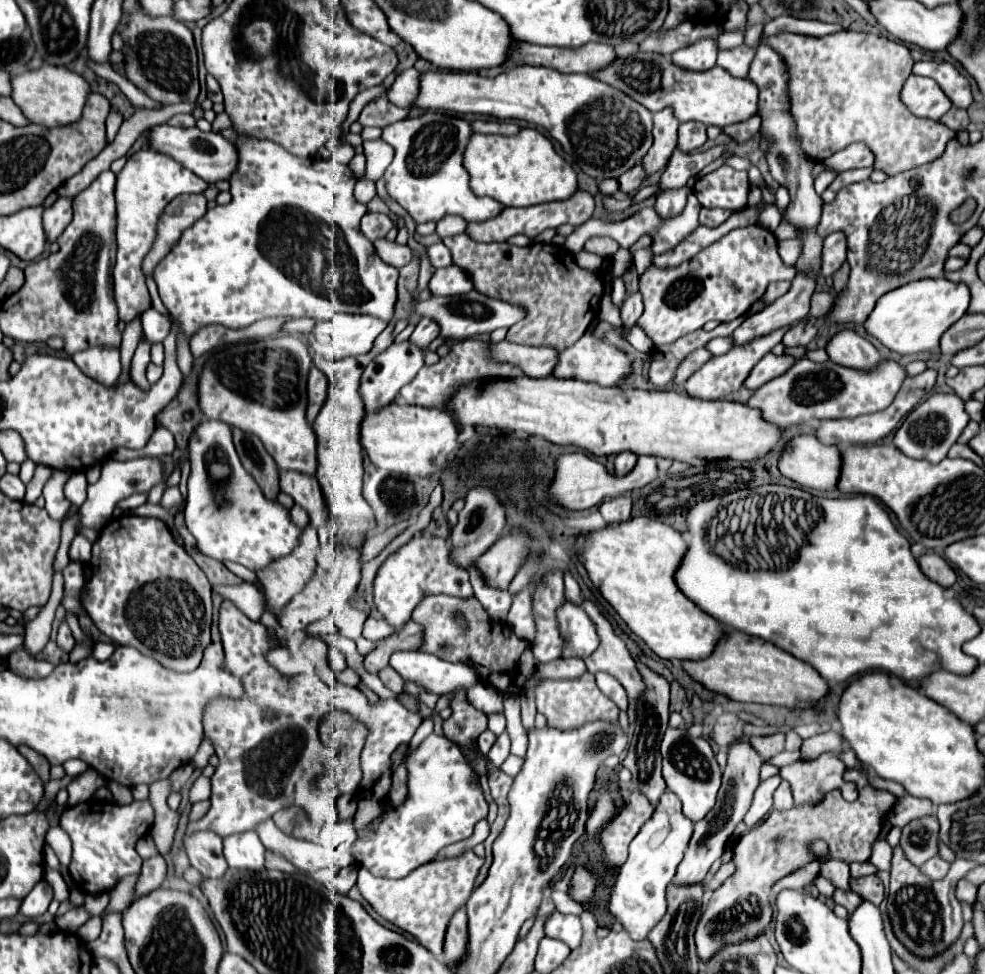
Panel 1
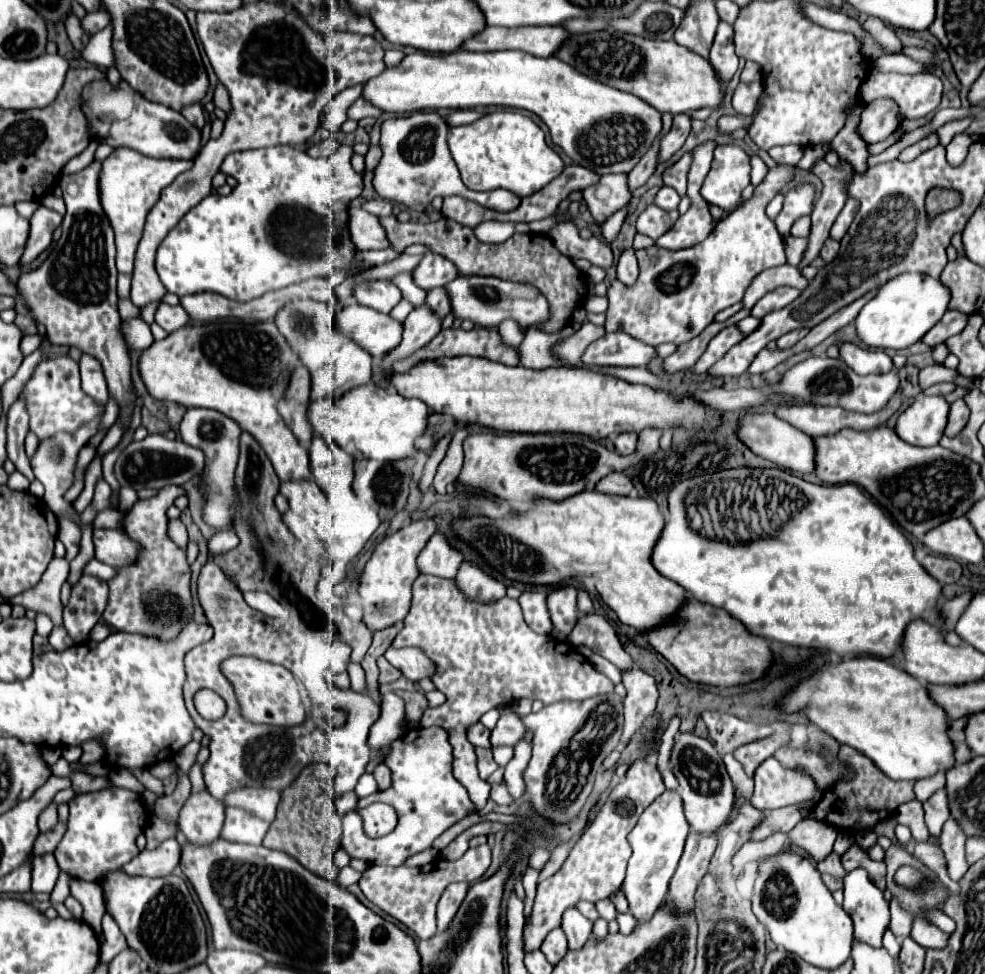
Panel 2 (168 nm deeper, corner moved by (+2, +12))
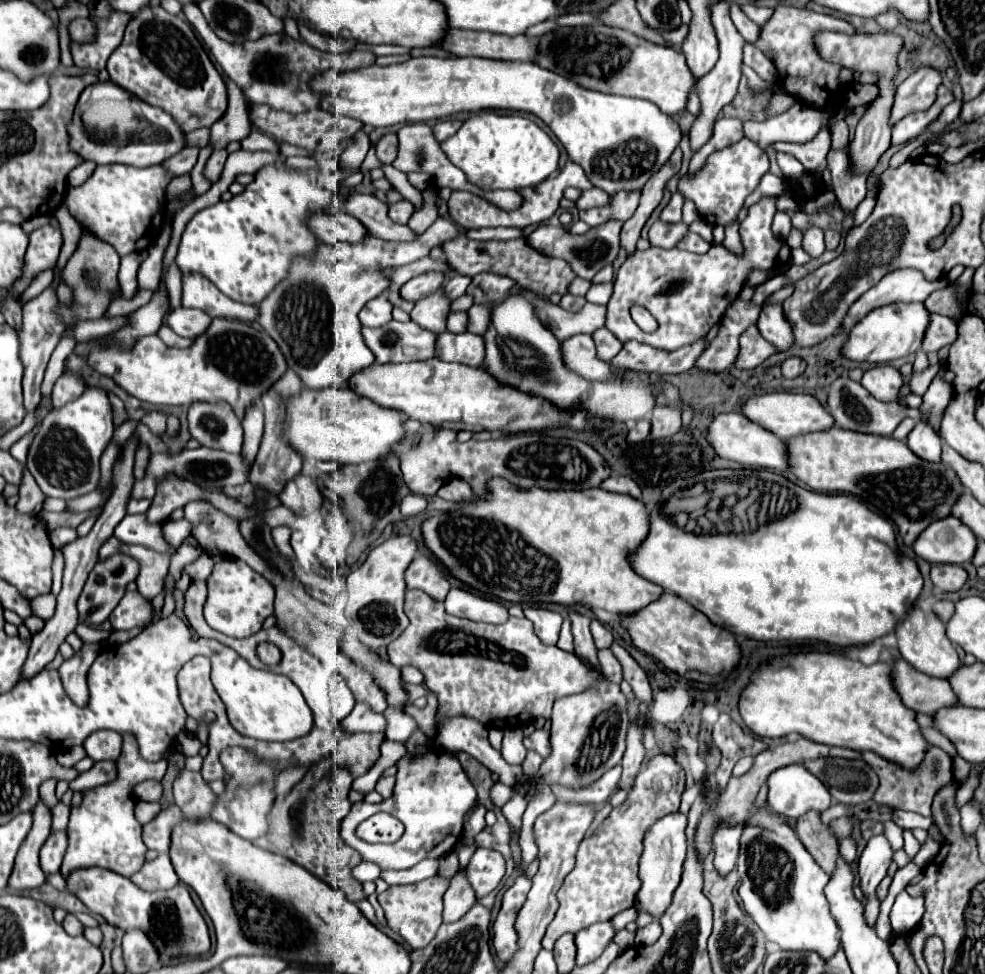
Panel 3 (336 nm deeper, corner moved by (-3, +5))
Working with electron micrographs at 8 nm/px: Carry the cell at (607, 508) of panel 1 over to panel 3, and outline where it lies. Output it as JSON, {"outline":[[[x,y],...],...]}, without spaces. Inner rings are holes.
{"outline":[[[610,477],[610,479],[606,479],[602,483],[602,489],[612,491],[612,493],[626,493],[626,495],[630,495],[634,499],[640,499],[640,495],[642,495],[638,483],[634,479],[630,479],[630,477]]]}

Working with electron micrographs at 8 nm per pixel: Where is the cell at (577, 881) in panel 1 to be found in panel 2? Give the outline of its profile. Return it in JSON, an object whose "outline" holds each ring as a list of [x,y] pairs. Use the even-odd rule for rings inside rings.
{"outline":[[[639,758],[629,766],[627,776],[611,790],[607,802],[603,804],[603,808],[599,810],[595,820],[585,828],[585,832],[581,834],[581,838],[577,840],[577,844],[573,846],[573,850],[569,852],[567,860],[557,870],[557,874],[553,874],[551,878],[543,880],[537,886],[533,912],[527,918],[525,930],[523,930],[525,954],[533,952],[535,948],[539,948],[543,944],[545,936],[561,924],[561,914],[567,908],[575,906],[577,900],[597,902],[621,888],[621,884],[625,880],[627,860],[631,856],[631,846],[627,842],[627,834],[633,830],[633,826],[637,824],[643,810],[663,790],[665,790],[665,786],[663,786],[661,774],[659,774],[653,758]]]}

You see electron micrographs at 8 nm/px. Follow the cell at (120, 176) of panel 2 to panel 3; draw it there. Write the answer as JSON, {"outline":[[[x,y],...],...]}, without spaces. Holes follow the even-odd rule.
{"outline":[[[100,165],[94,169],[94,173],[90,175],[88,181],[84,181],[80,187],[70,187],[68,195],[66,195],[66,207],[70,211],[70,215],[78,221],[78,225],[84,231],[92,231],[92,235],[96,235],[98,239],[104,239],[106,243],[110,243],[118,255],[128,255],[134,249],[138,249],[140,245],[150,245],[152,235],[156,235],[162,227],[162,213],[164,213],[164,205],[166,205],[166,185],[172,181],[170,175],[166,175],[166,171],[160,165],[154,167],[128,167],[128,165]]]}

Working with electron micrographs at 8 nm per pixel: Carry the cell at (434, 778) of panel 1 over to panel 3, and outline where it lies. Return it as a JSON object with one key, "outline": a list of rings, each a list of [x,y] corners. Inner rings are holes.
{"outline":[[[432,749],[422,757],[404,755],[398,763],[396,787],[392,797],[382,803],[354,803],[346,819],[342,821],[342,837],[354,847],[364,861],[374,861],[380,869],[410,869],[422,859],[442,857],[452,851],[452,847],[462,837],[464,815],[476,805],[476,789],[460,767],[458,759],[450,753]],[[376,813],[388,813],[402,821],[404,835],[392,845],[370,845],[356,835],[356,827]]]}

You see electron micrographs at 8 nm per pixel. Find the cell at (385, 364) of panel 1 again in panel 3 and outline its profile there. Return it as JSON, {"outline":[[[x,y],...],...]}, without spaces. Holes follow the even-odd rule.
{"outline":[[[440,287],[440,291],[434,291],[432,295],[426,295],[424,299],[418,299],[414,303],[414,309],[412,309],[410,317],[422,329],[428,329],[432,333],[440,333],[440,331],[446,331],[448,311],[450,311],[450,299],[444,295],[444,291]]]}

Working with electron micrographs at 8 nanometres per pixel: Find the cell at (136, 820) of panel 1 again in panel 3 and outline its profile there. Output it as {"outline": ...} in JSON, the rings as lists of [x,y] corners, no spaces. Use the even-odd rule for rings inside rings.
{"outline":[[[122,735],[122,753],[116,765],[116,779],[112,783],[106,783],[104,787],[82,791],[80,807],[70,811],[68,849],[62,863],[62,875],[68,875],[80,867],[102,867],[124,877],[130,877],[136,869],[144,865],[146,845],[142,841],[142,825],[134,817],[136,801],[132,797],[132,789],[140,781],[162,779],[167,771],[168,762],[149,763],[140,759],[136,751],[136,739],[132,739],[132,735]]]}

